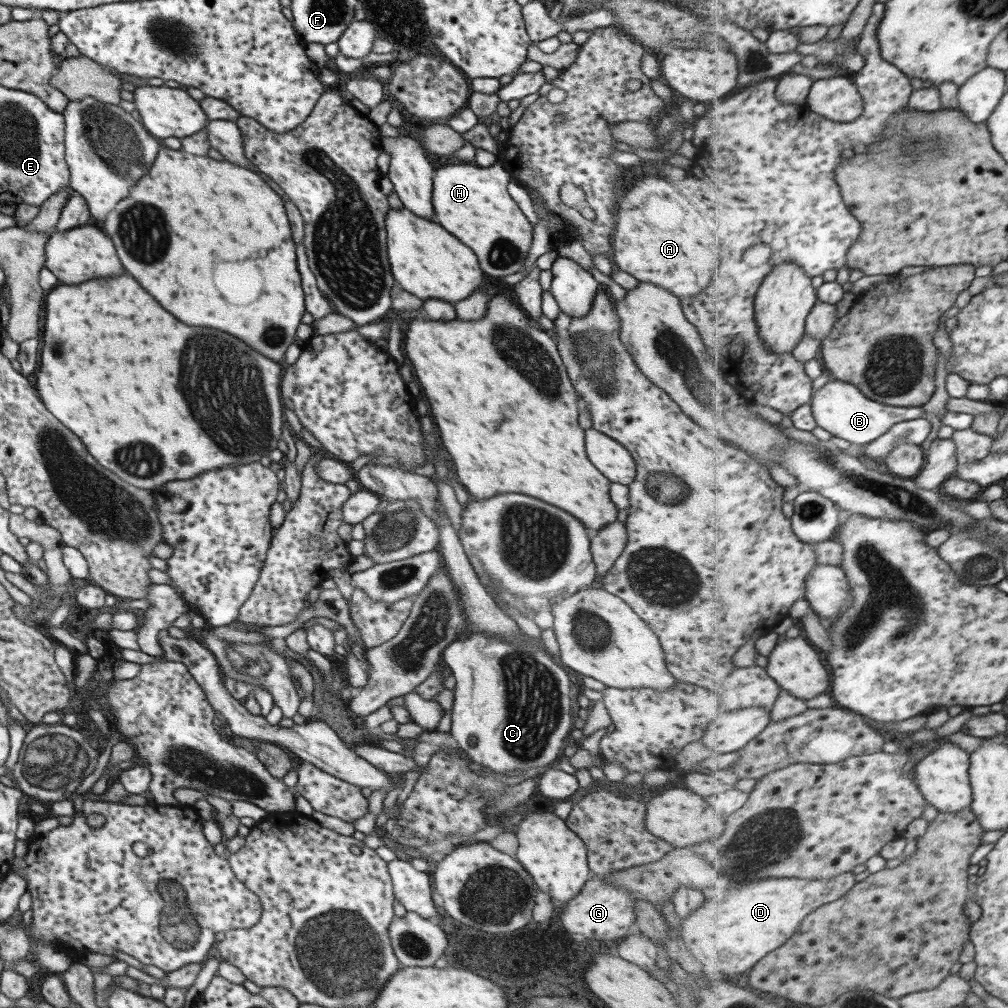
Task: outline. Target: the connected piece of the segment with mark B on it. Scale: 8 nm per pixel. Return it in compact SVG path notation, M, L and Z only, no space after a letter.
M839 379L825 383L816 390L810 403L815 420L821 428L833 436L864 446L887 434L895 424L921 418L925 414L922 407L898 407L871 400L858 385Z

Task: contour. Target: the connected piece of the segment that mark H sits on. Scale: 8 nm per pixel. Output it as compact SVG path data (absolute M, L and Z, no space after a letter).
M462 162L449 164L437 168L432 178L431 204L437 215L437 224L475 252L479 260L479 268L485 275L501 278L522 270L522 264L525 262L532 241L531 224L508 195L506 186L509 179L509 174L503 171L499 162L486 169Z

